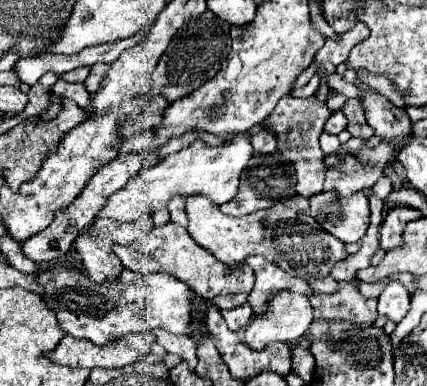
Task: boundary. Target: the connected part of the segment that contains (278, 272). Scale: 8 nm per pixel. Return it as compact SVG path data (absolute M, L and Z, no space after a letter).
M247 256L245 262L253 268L255 278L257 278L253 290L247 298L247 302L251 304L255 314L265 312L265 304L269 302L271 294L277 290L293 290L293 292L301 292L301 294L311 292L311 288L305 280L283 272L279 266L267 262L263 256Z

